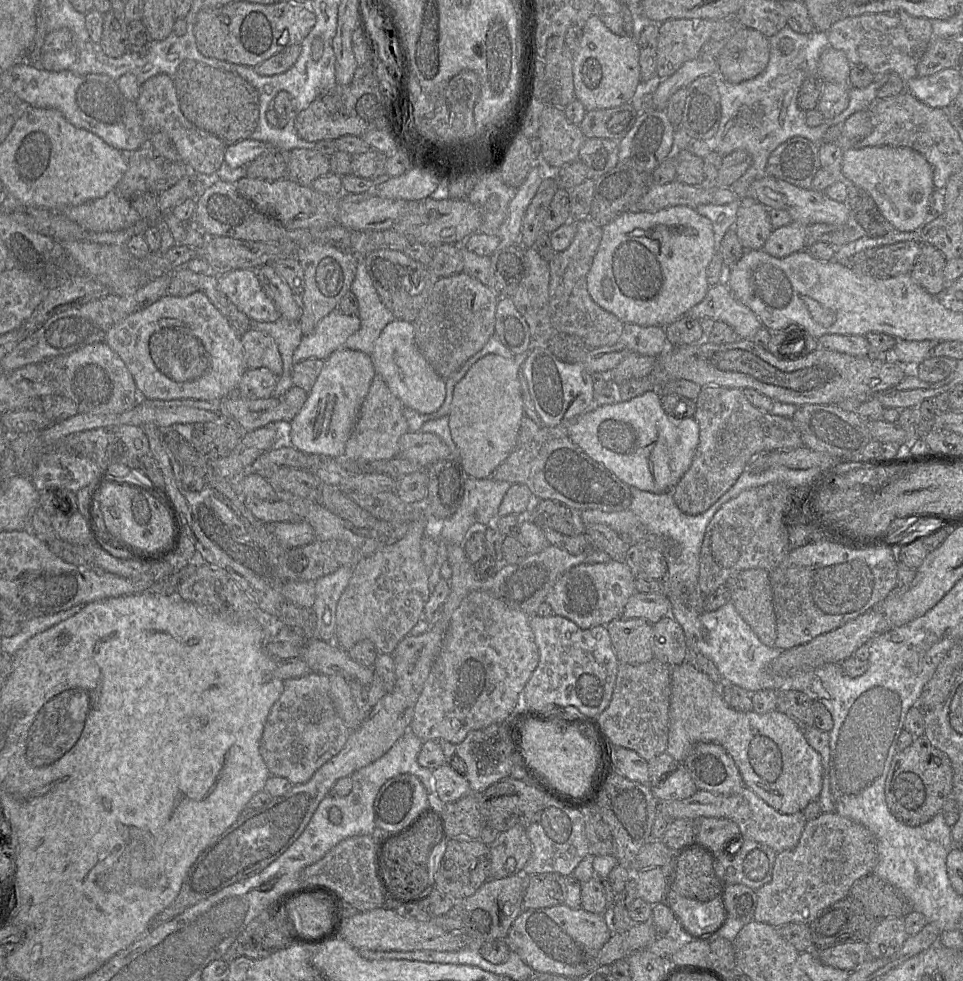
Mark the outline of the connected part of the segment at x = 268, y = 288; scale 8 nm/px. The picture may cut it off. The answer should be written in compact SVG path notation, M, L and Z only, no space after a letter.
M266 264L259 267L256 272L263 290L275 304L281 318L299 321L302 317L302 308L297 304L297 297L274 268Z

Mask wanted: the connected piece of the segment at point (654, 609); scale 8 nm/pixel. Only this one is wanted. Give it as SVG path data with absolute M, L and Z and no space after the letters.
M635 593L628 600L622 618L645 619L655 624L663 617L670 616L671 602L665 593Z

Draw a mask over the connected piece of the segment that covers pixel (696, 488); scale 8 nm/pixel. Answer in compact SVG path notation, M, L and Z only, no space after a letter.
M702 387L693 417L700 428L699 444L689 469L672 491L676 505L685 514L698 515L708 510L732 487L757 455L803 446L792 419L755 407L742 389Z

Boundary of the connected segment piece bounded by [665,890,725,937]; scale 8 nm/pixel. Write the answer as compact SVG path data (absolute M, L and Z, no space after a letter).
M669 890L665 901L693 937L716 928L724 916L725 905L722 894L708 902L700 902Z

